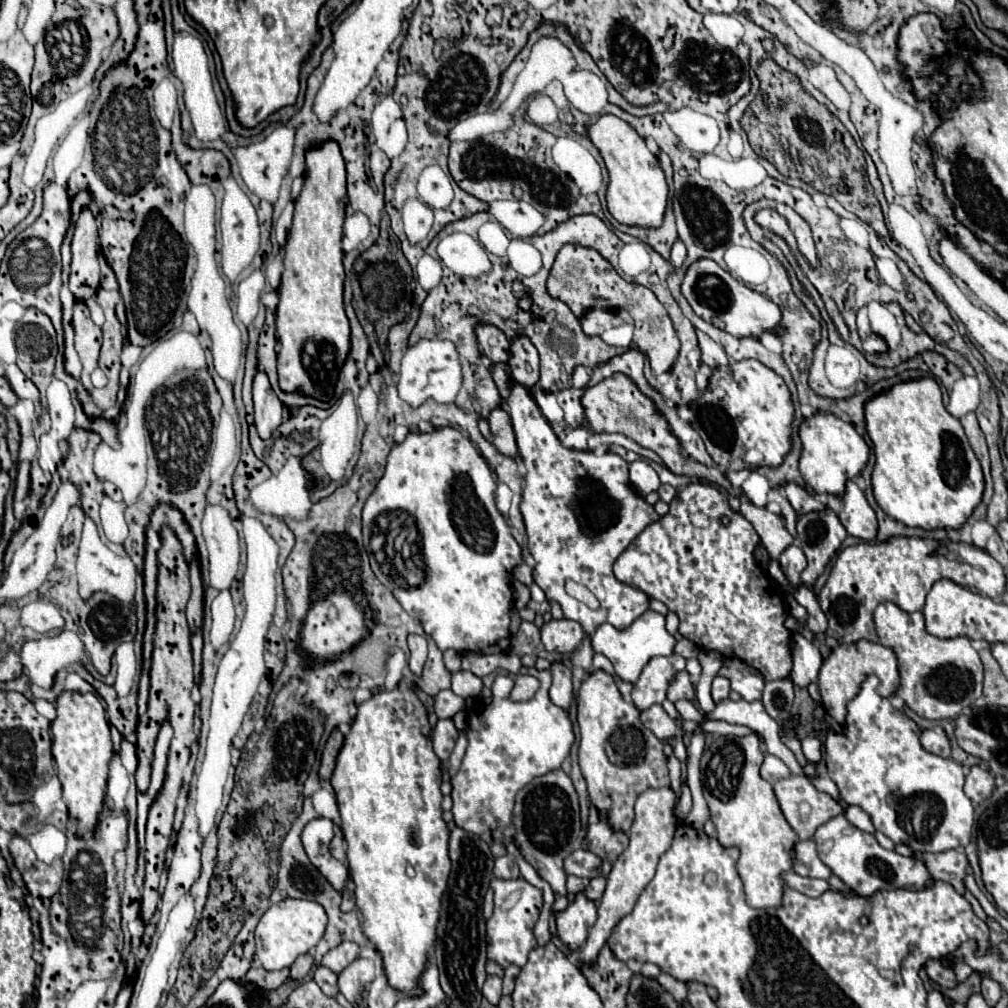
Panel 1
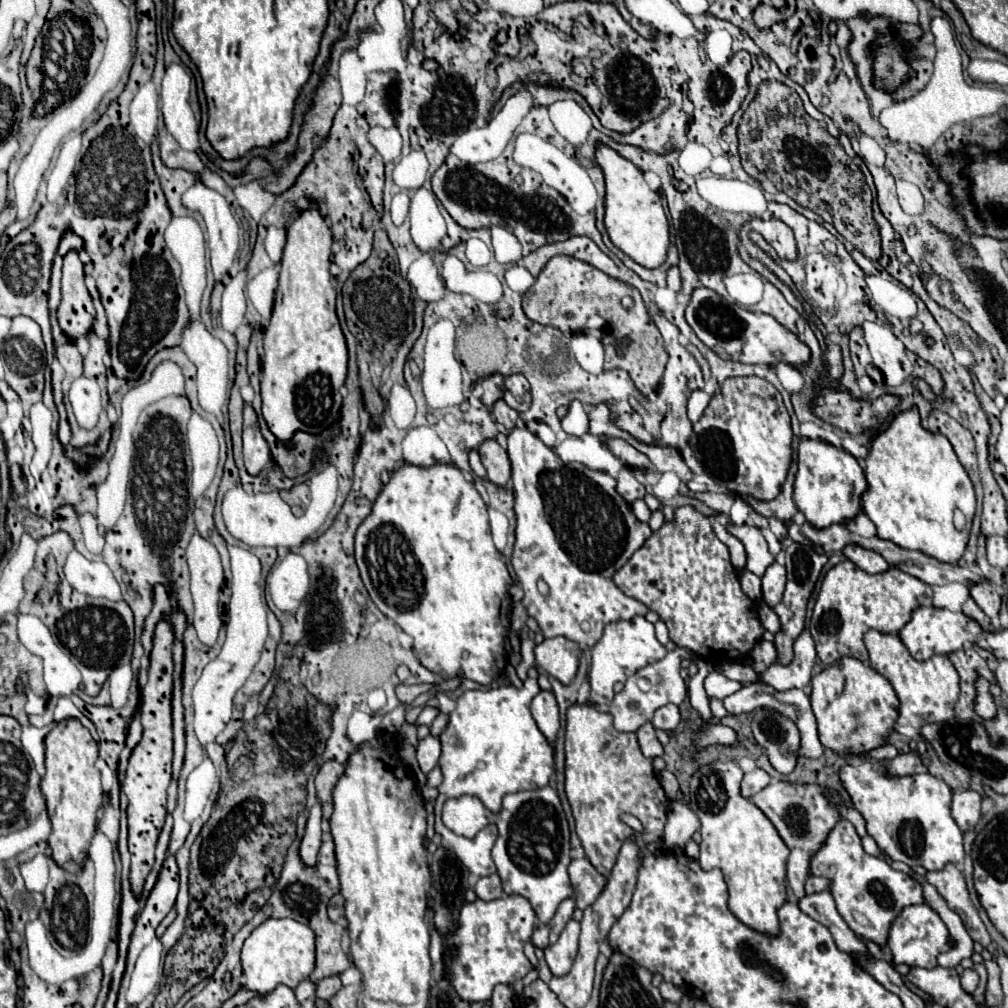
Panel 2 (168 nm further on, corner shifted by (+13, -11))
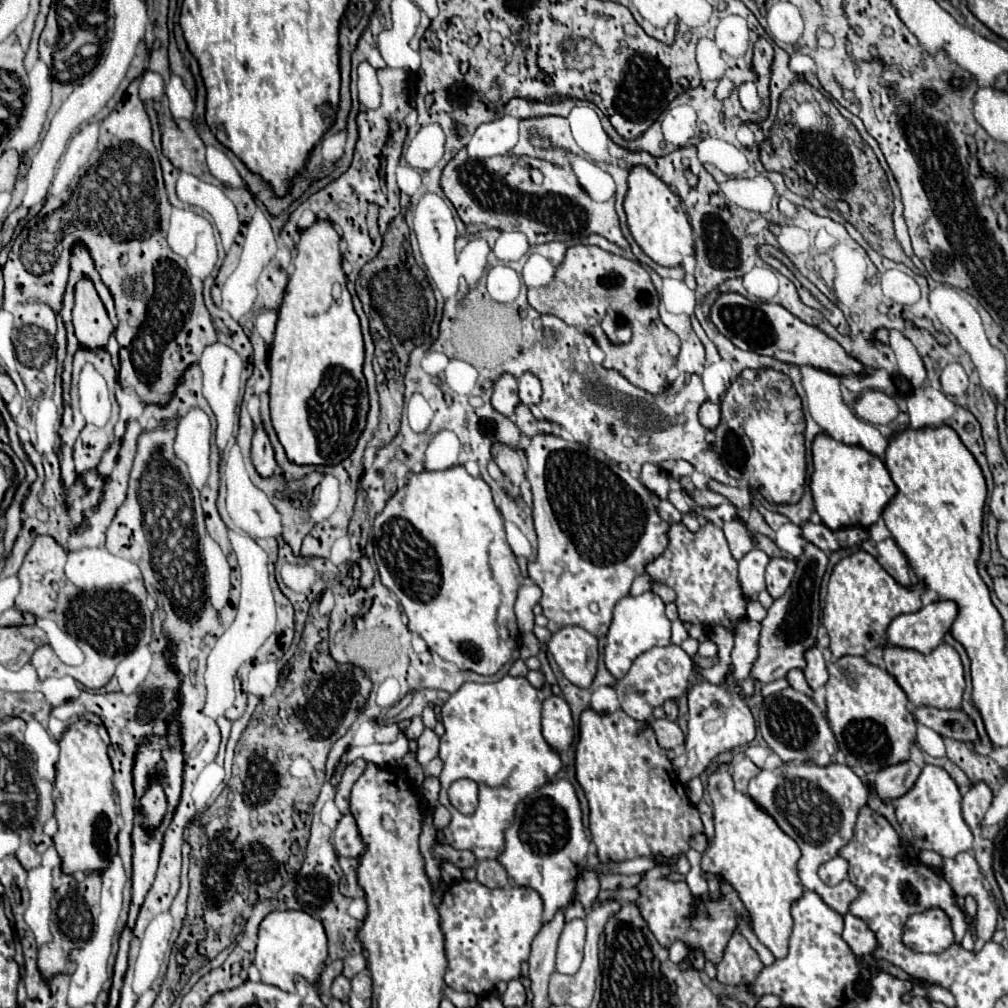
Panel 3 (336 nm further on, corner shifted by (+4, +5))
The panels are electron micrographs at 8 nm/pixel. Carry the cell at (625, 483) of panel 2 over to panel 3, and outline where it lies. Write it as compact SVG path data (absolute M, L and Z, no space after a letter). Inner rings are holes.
M643 464L641 468L641 474L639 474L639 480L645 488L657 492L657 496L661 500L667 498L669 494L669 482L667 482L667 474L663 470L659 470L655 464Z

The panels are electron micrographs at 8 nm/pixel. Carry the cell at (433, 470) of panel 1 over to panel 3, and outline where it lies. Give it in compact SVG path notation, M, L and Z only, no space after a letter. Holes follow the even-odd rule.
M453 466L447 470L423 470L423 472L415 472L411 474L409 482L405 486L401 486L385 504L385 508L375 516L373 522L373 544L375 544L375 562L379 568L379 576L385 588L389 588L397 598L399 604L403 608L403 612L409 618L409 630L417 632L429 646L429 650L437 652L443 660L455 664L461 670L473 670L477 674L483 676L493 676L503 664L507 664L513 658L513 652L519 646L519 628L515 622L515 612L513 612L513 604L517 598L517 590L523 584L523 576L519 572L519 564L517 564L517 556L513 554L513 550L509 548L507 540L505 540L505 530L503 530L503 516L497 510L497 506L493 504L493 496L491 496L491 488L485 484L483 478L473 478L463 466Z

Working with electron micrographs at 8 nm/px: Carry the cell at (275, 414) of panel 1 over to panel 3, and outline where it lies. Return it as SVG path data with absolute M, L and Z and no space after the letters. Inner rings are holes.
M259 422L255 428L255 436L253 436L253 446L251 446L251 460L257 468L257 472L261 476L273 476L277 462L275 462L275 450L269 442L269 436L263 428L263 424Z

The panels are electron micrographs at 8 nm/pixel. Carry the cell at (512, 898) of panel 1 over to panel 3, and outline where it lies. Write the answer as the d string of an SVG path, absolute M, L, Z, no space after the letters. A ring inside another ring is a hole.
M459 880L447 888L447 908L445 898L439 904L441 914L441 930L445 934L445 952L447 952L447 972L445 982L447 986L455 988L457 992L473 992L477 996L491 992L497 982L509 982L511 978L517 978L521 972L521 962L529 958L529 948L533 936L539 932L543 920L543 904L541 896L533 892L533 888L521 888L521 886L507 886L507 888L485 888L477 880Z

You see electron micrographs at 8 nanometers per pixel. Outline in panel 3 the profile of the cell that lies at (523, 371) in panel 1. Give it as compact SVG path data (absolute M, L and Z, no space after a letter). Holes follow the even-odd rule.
M525 372L519 378L519 398L527 406L537 404L541 400L541 382L539 382L539 378L535 374Z

